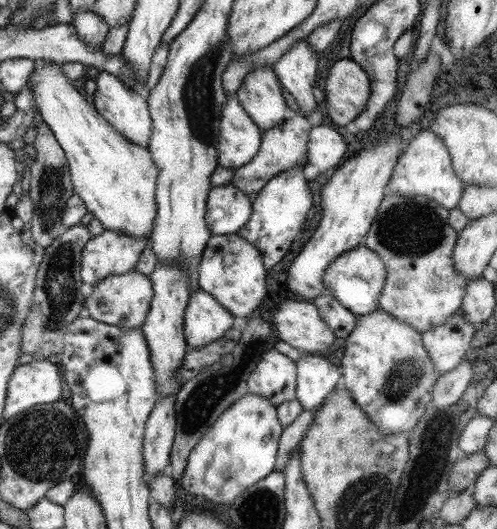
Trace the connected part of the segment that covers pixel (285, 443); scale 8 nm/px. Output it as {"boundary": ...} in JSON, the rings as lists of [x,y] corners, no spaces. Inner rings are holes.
{"boundary":[[[303,410],[287,427],[282,428],[278,439],[276,460],[272,471],[281,471],[284,469],[285,464],[289,461],[290,455],[298,449],[300,439],[303,439],[307,428],[313,423],[313,417],[311,416],[313,416],[311,410]]]}

